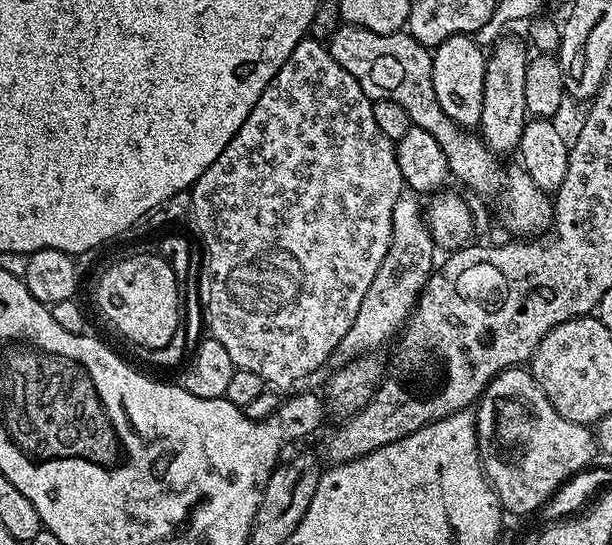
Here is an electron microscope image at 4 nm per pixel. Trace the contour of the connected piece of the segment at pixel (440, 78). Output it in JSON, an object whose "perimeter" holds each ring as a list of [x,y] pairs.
{"perimeter":[[[459,33],[442,44],[435,46],[430,57],[430,72],[434,83],[434,95],[438,95],[438,103],[442,111],[455,125],[469,131],[475,130],[482,115],[482,87],[486,79],[485,50],[480,50],[475,36]]]}

